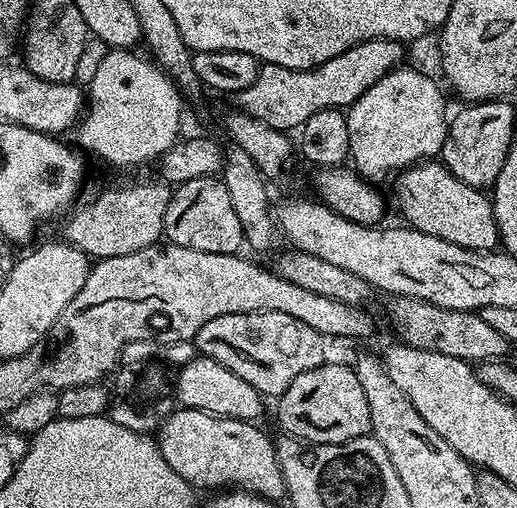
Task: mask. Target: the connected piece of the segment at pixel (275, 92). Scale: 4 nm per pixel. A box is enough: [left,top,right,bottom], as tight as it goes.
[235,41,405,130]

